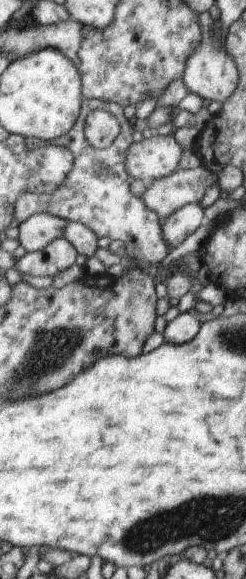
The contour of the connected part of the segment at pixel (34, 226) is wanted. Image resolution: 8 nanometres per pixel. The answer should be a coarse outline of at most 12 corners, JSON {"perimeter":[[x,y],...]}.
{"perimeter":[[36,214],[19,224],[27,252],[62,238],[69,220]]}

